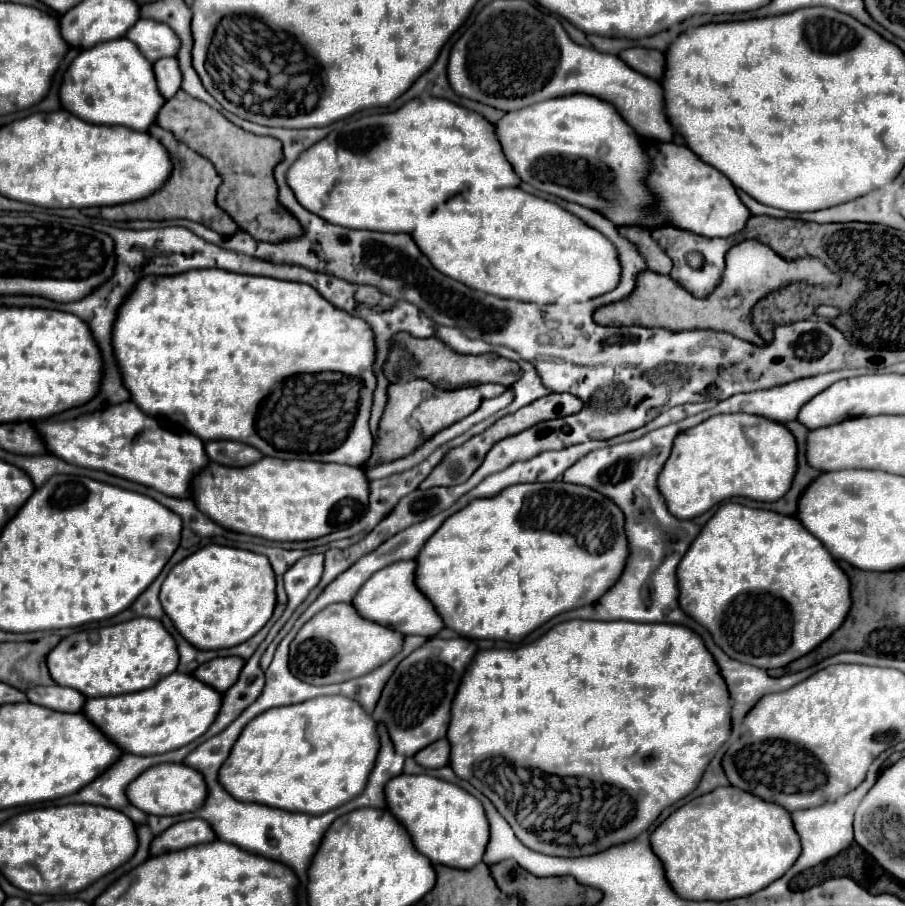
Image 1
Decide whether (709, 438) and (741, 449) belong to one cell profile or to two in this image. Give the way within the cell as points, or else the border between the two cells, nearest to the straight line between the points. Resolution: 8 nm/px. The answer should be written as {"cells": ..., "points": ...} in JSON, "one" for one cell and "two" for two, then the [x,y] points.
{"cells":"one","points":[[738,434]]}

